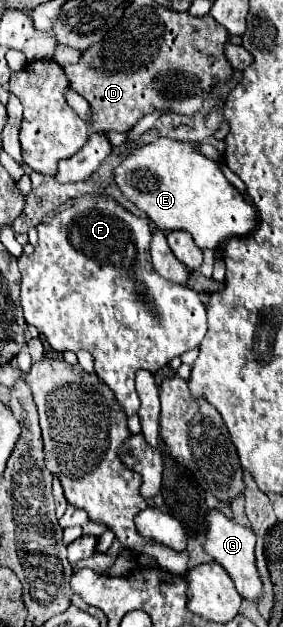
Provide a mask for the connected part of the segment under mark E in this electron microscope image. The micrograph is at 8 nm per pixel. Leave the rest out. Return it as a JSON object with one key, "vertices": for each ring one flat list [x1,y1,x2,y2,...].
{"vertices":[[159,137,159,139,155,139,155,141,147,143,147,145,135,147,135,149,121,161,121,165,117,165,117,167,113,169,113,181,115,181,117,189,119,189,135,207,139,207,141,211,147,213,147,217,155,223,157,229,161,229,161,231,187,231,187,233,193,235,195,243,197,243,201,249,217,249,223,241,227,241,227,239,231,239,231,237,239,237,239,235,251,233,251,231,255,229,255,223,257,223,255,209,253,209,253,207,243,199,243,195,223,177,223,173,221,173,221,169,219,169,219,163,217,163,217,161,209,161,207,157,203,157,203,155,201,155,199,151,195,151,195,147,193,147,191,143,187,143,187,141,173,141,173,139,167,139,167,137]]}

